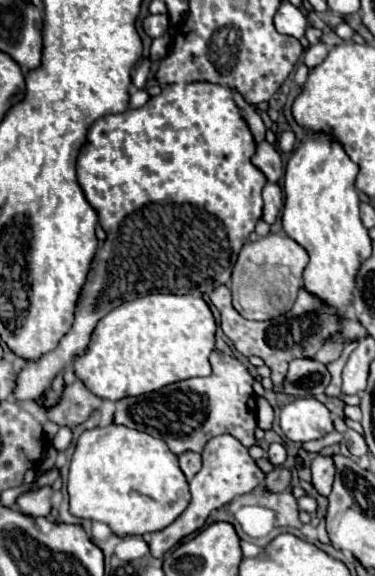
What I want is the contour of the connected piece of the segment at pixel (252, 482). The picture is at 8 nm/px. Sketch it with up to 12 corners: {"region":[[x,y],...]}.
{"region":[[232,435],[202,451],[190,481],[190,505],[172,525],[152,533],[162,557],[198,531],[210,511],[252,491],[266,477]]}

